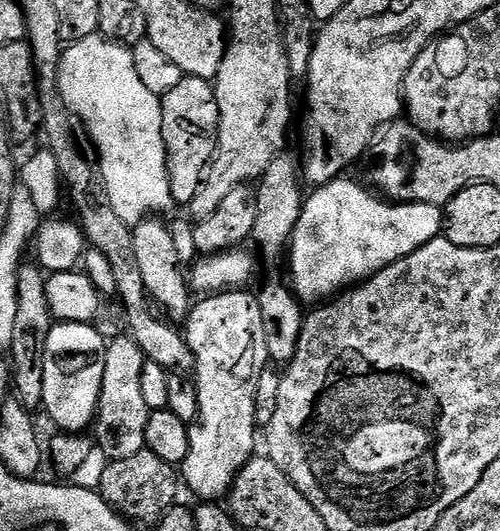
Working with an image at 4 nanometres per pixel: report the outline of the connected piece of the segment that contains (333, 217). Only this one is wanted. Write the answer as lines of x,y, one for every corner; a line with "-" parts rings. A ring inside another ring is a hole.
338,179
330,183
330,185
323,185
312,190
304,198
304,205
302,207
302,214
299,215
298,225
294,229
291,250
288,252
288,260
291,259
293,265
293,277
295,281
291,283
293,291
302,302
317,301
313,303
325,303
330,299
336,298
342,291
348,290
350,287
356,286
362,281
368,281
379,271
383,271
391,263
395,263
399,259
403,259
407,255
411,255
419,247
423,247
429,241
434,241
437,237
442,236
443,233
443,213
438,206
435,205
414,205
412,203
390,203
388,200
382,199
376,192
364,189
361,185
356,185
353,181
345,181
346,179

